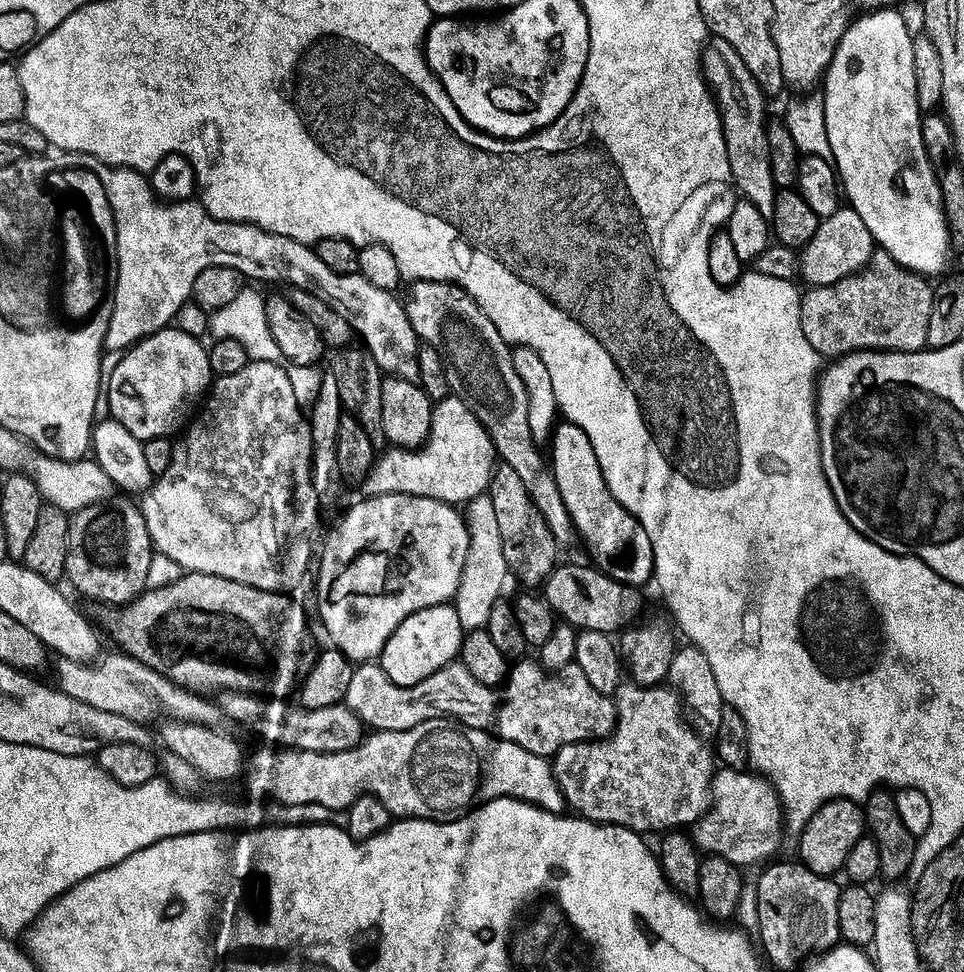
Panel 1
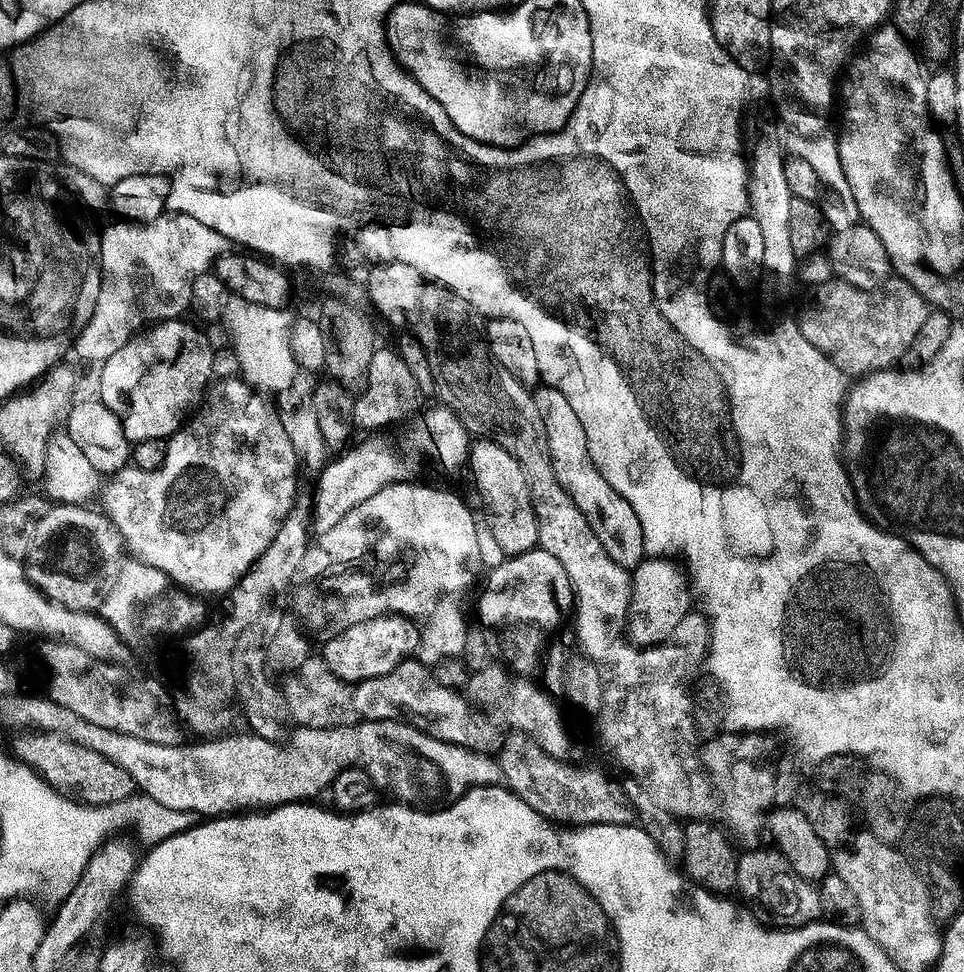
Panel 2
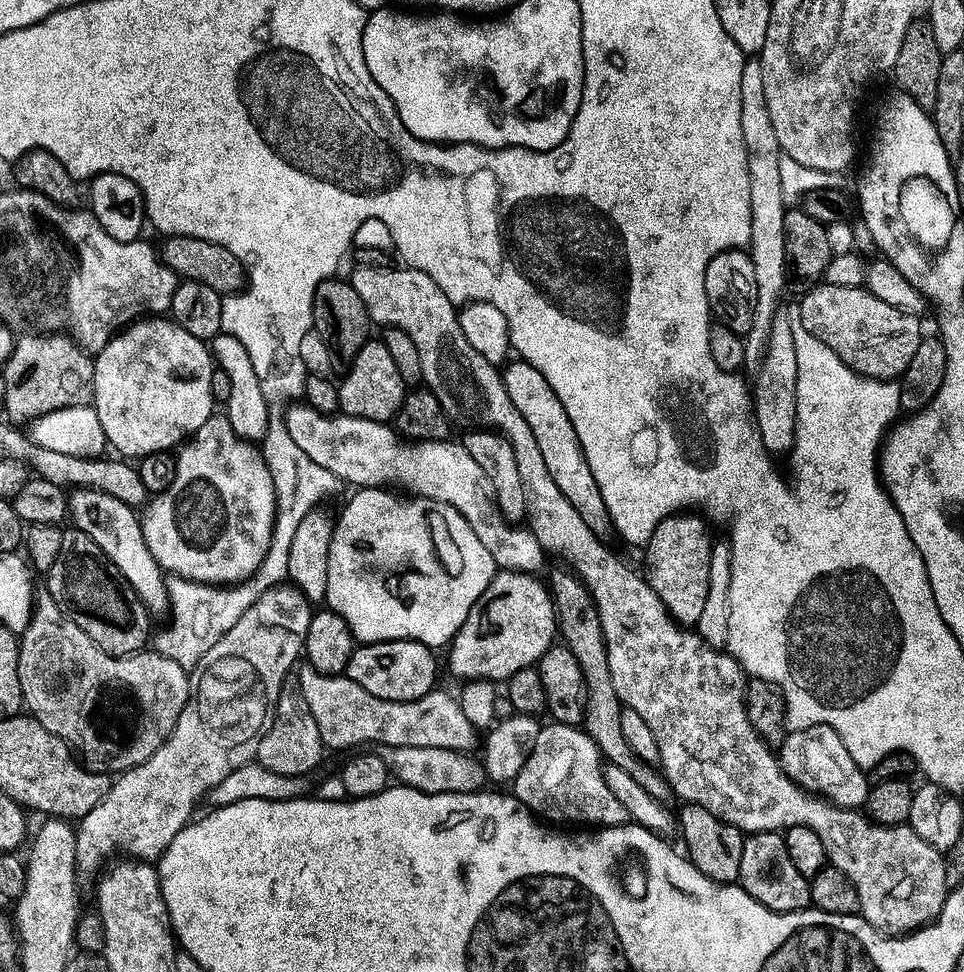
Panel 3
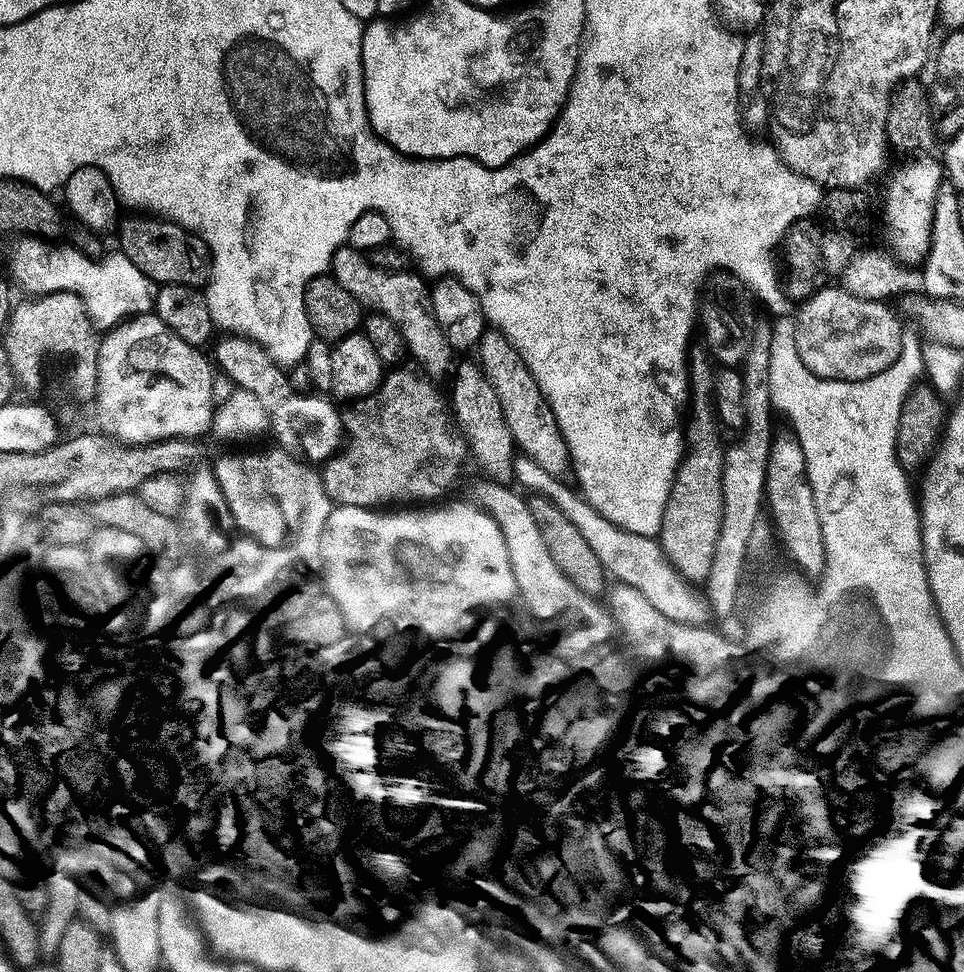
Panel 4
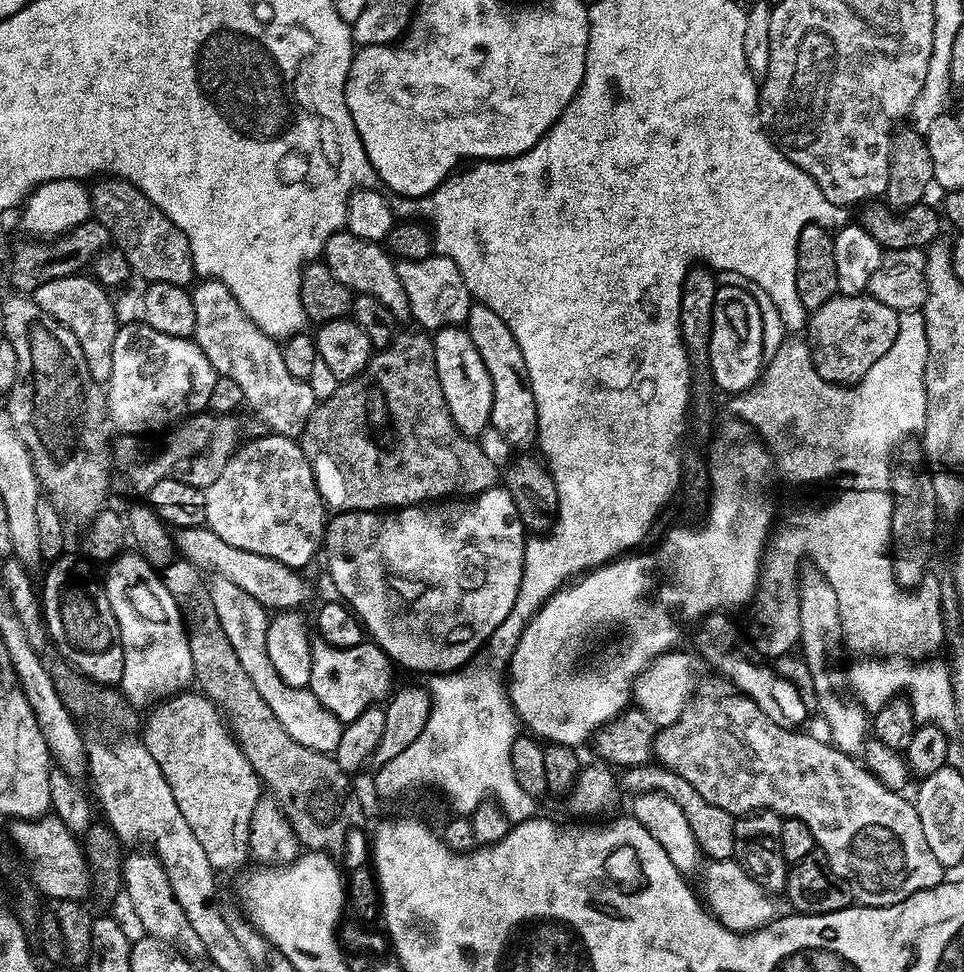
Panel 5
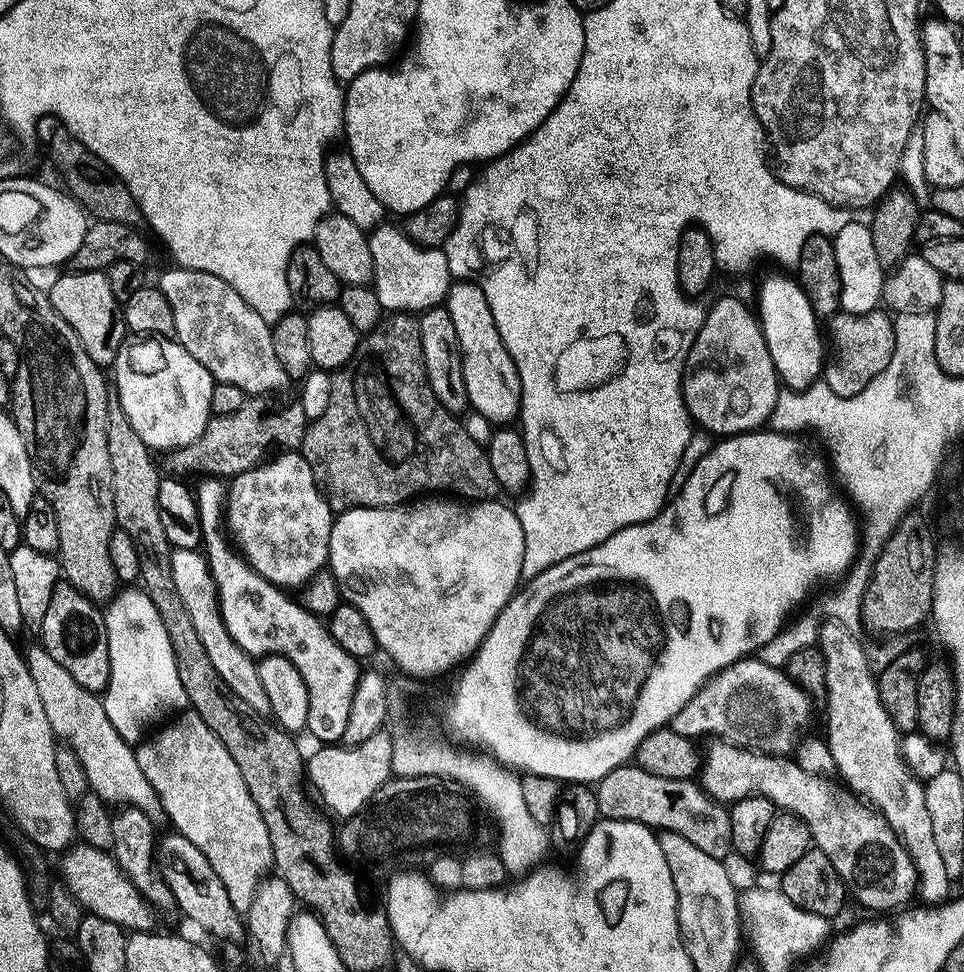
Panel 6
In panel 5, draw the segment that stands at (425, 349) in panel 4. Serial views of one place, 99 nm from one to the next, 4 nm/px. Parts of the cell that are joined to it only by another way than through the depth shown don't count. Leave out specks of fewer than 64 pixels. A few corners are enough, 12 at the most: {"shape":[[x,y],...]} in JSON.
{"shape":[[346,230],[323,263],[356,296],[412,320],[406,290],[384,244]]}

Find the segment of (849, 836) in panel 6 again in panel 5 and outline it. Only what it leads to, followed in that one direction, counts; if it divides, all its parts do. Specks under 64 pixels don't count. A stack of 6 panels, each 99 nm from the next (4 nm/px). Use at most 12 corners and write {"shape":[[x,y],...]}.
{"shape":[[727,683],[669,770],[734,818],[806,822],[857,905],[945,883],[918,810]]}

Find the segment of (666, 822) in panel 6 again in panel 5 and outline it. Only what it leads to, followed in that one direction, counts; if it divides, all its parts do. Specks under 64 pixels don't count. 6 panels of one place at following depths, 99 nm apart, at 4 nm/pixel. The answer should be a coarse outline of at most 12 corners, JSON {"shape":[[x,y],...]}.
{"shape":[[663,766],[630,768],[625,793],[660,792],[682,808],[701,853],[731,860],[736,820]]}

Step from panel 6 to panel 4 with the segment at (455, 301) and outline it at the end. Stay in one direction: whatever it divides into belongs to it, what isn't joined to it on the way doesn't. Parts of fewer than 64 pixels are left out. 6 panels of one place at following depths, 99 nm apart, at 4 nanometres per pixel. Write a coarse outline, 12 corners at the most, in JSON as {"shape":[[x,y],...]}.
{"shape":[[503,332],[480,340],[517,449],[567,477],[568,442],[539,382]]}

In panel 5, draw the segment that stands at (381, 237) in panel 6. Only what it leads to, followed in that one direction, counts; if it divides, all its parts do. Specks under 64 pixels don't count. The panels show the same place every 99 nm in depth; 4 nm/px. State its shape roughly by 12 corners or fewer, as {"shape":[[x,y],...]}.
{"shape":[[450,258],[401,263],[425,333],[467,325],[472,293]]}

